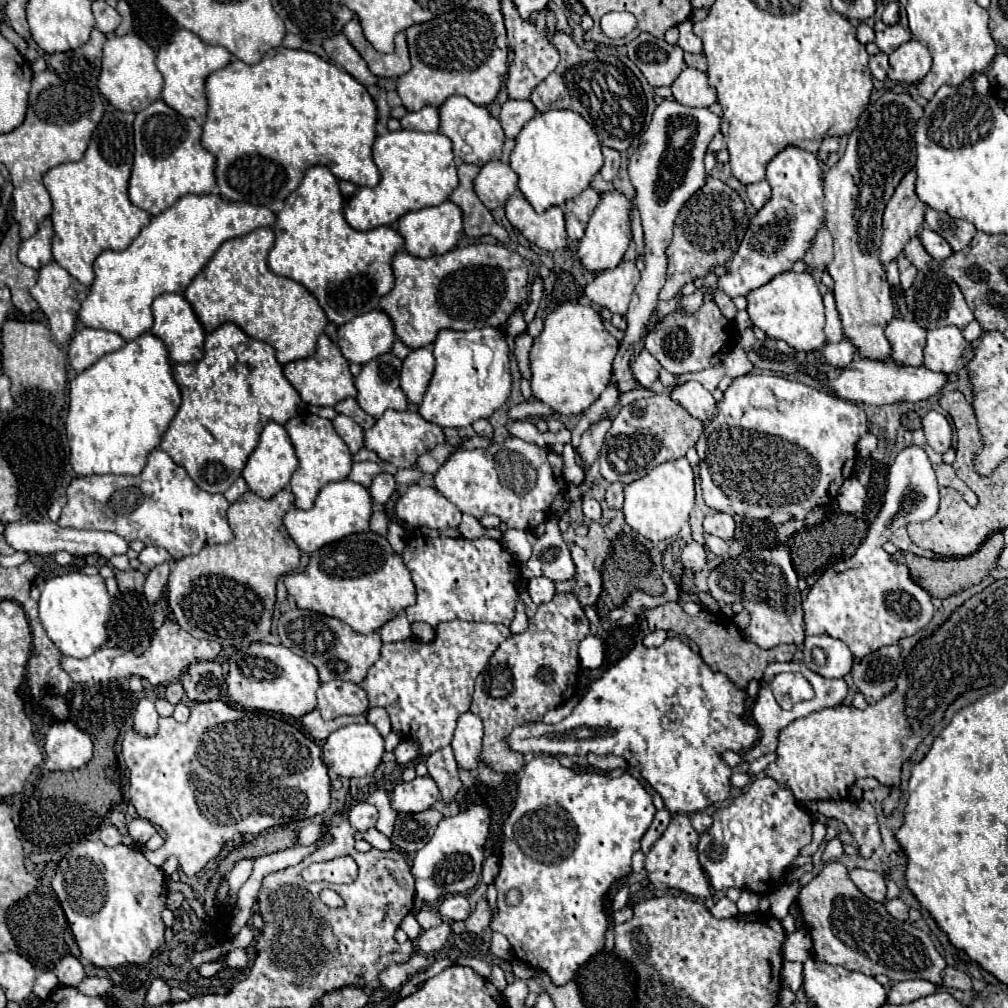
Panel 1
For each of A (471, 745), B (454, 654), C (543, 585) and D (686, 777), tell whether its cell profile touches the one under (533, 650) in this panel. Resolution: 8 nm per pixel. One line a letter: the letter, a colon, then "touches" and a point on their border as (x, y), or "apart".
A: touches (483, 730)
B: touches (484, 669)
C: touches (548, 601)
D: touches (511, 730)

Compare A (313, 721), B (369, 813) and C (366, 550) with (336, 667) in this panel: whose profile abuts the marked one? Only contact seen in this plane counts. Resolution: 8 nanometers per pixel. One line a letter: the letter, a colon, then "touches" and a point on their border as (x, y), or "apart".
A: apart
B: apart
C: touches (335, 618)

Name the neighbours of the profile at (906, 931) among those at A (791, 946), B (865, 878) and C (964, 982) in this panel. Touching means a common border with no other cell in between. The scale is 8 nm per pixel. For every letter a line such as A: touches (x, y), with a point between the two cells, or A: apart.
A: touches (811, 941)
B: touches (862, 892)
C: touches (943, 973)

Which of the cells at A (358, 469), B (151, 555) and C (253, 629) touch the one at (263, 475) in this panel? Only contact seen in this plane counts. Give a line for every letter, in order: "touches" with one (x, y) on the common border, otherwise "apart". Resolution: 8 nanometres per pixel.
A: apart
B: apart
C: touches (266, 498)

